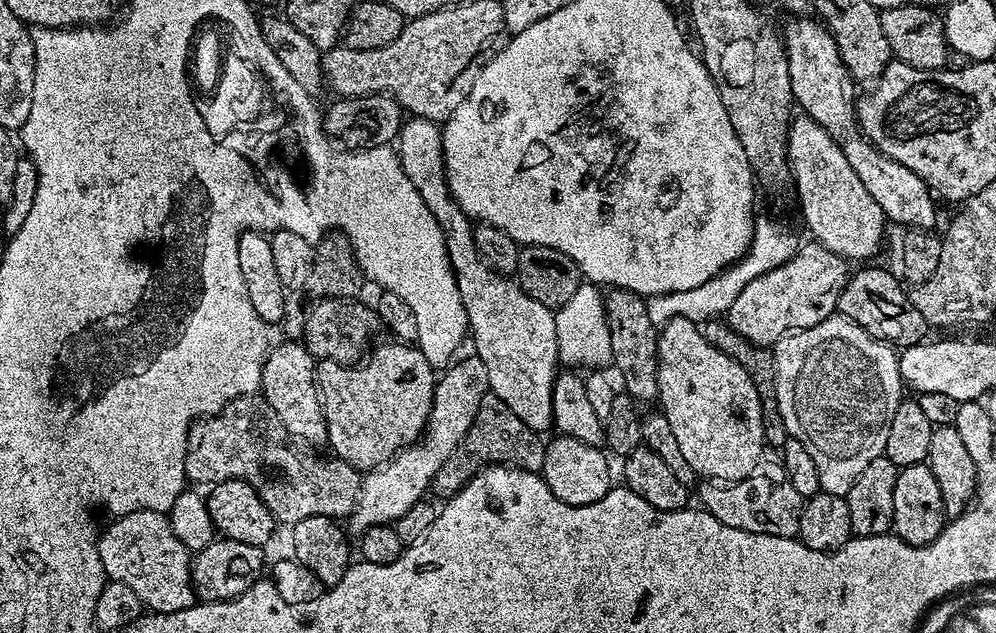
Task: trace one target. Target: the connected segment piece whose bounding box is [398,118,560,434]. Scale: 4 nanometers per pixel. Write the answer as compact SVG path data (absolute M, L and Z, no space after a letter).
M419 118L405 119L400 125L398 137L398 155L402 170L406 170L406 178L414 182L414 190L422 194L422 202L434 214L438 226L444 235L444 241L448 247L448 257L452 268L456 271L458 282L458 294L464 303L464 309L468 315L468 330L470 333L470 344L474 347L474 355L486 366L486 378L491 395L502 398L530 430L538 434L544 434L547 428L553 427L552 422L552 391L554 382L558 375L558 342L556 341L556 314L553 309L542 306L542 302L534 302L530 294L526 294L516 283L515 279L507 275L495 272L484 261L480 251L474 246L472 230L473 221L468 219L467 214L454 202L454 198L448 192L448 177L444 174L444 151L440 145L441 125L434 120L422 120Z

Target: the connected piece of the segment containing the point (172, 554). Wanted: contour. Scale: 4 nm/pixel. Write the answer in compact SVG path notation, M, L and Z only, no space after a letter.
M139 508L137 512L115 517L111 523L108 529L100 532L98 541L98 554L108 580L130 586L140 601L154 612L186 610L197 603L192 586L193 553L174 534L163 511Z

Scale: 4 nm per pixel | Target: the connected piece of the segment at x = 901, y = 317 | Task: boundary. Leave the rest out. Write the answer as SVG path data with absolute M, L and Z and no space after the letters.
M872 266L861 267L864 268L861 272L853 271L849 275L836 303L839 315L866 330L866 334L870 334L875 340L883 340L885 344L893 345L897 349L903 350L912 344L921 343L929 335L927 332L930 332L930 326L926 318L918 314L905 285L899 279L896 281L884 268L868 267Z

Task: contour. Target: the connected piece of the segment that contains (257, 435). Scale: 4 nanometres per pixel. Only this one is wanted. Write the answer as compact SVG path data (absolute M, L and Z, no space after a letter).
M260 394L234 398L222 411L193 423L188 429L184 474L191 483L193 480L207 486L223 480L247 481L256 488L274 519L285 526L315 516L351 517L361 478L357 468L344 460L323 460L315 451L301 447L282 426L274 406Z

